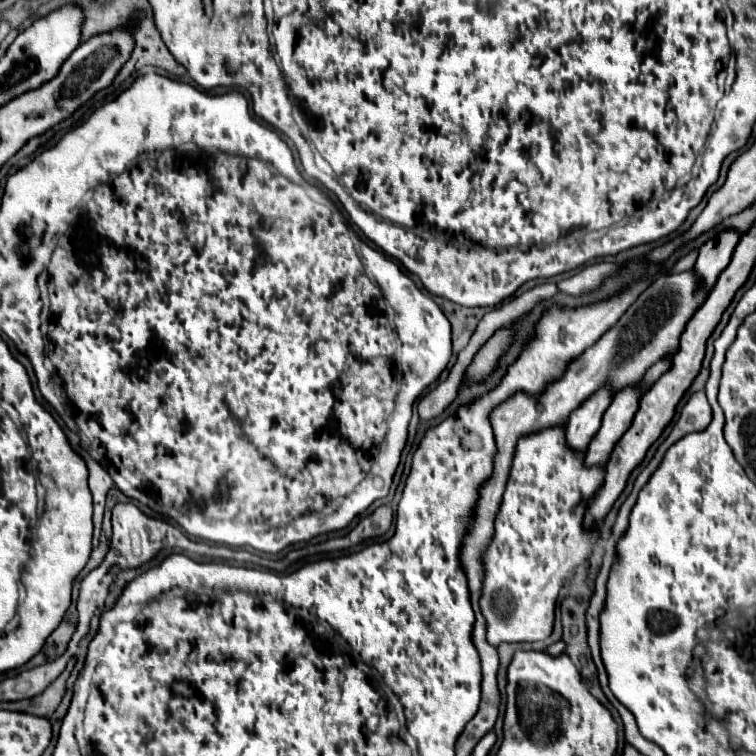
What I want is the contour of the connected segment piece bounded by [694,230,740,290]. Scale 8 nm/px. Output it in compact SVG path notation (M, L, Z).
M724 230L718 238L712 238L710 242L706 242L700 248L698 260L696 260L696 274L700 278L700 282L710 290L714 286L714 282L718 280L718 276L722 274L722 270L730 264L732 252L736 248L740 240L738 230Z

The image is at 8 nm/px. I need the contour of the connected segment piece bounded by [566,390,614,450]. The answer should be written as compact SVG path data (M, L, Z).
M598 390L590 402L582 402L574 414L570 414L570 422L566 428L566 440L574 450L586 450L588 442L600 430L602 416L610 406L614 394L606 394L606 390Z

